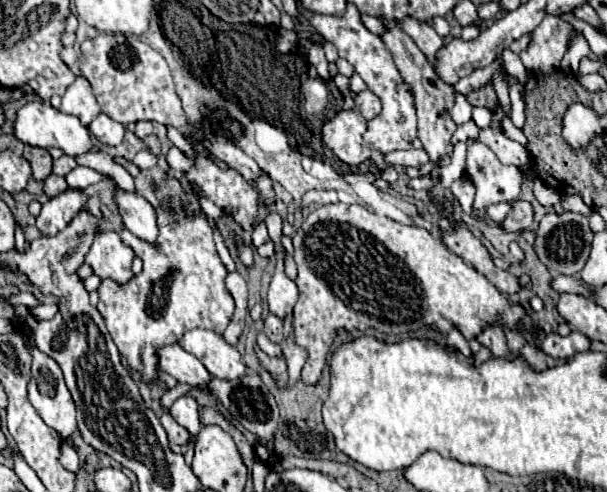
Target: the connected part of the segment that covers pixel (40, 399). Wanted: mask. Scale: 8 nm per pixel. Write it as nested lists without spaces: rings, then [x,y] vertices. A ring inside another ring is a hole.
[[[29,339],[29,351],[33,355],[33,365],[31,365],[31,381],[29,381],[27,397],[29,397],[31,405],[35,407],[35,411],[39,413],[39,417],[51,429],[55,429],[63,439],[67,439],[69,435],[73,435],[77,431],[77,421],[75,421],[75,405],[73,405],[69,389],[65,387],[63,373],[61,373],[57,361],[53,361],[49,355],[41,353],[37,349],[37,345],[33,345],[33,339]]]

